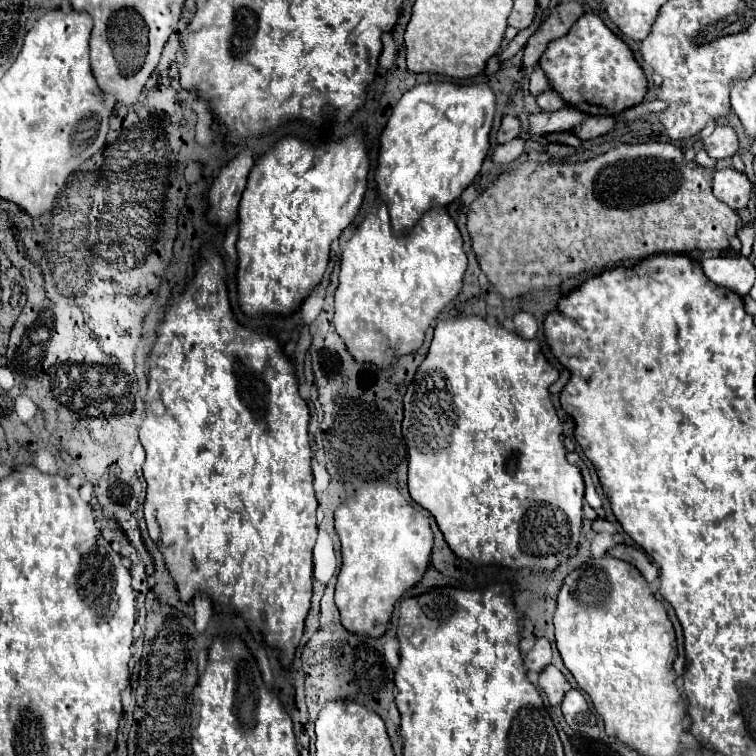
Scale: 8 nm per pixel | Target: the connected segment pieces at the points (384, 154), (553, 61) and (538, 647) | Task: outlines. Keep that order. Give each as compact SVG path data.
M428 82L410 88L400 98L380 134L378 168L374 174L378 196L388 206L392 230L396 236L404 236L406 232L410 232L420 216L430 208L448 206L450 202L454 202L474 180L490 148L488 134L494 120L494 108L496 98L486 84L458 86L452 82Z
M586 14L586 20L578 20L572 32L552 40L540 56L540 68L552 90L556 90L566 104L592 116L614 116L638 106L648 90L648 80L628 44L596 14Z
M538 638L536 644L532 646L532 650L524 656L524 666L528 672L542 672L542 668L546 668L552 660L552 650L550 650L550 642L546 638Z

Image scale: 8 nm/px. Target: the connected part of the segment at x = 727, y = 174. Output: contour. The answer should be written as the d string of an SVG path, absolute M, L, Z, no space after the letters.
M724 168L714 172L714 196L724 204L728 204L732 210L738 212L746 208L750 194L752 194L752 184L742 172L734 168Z

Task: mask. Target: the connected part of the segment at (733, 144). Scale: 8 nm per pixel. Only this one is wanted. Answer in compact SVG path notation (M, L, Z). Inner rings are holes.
M716 124L714 132L708 138L704 138L702 142L704 142L704 150L714 160L730 158L738 152L736 130L730 124Z

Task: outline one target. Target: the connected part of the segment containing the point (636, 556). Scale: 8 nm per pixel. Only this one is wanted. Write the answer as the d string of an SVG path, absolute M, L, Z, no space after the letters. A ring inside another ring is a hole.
M616 544L612 550L608 550L610 556L614 558L620 558L624 562L630 562L632 566L636 566L640 570L640 574L648 580L648 582L654 582L658 578L658 568L656 564L638 548L634 546L626 546L626 544Z

